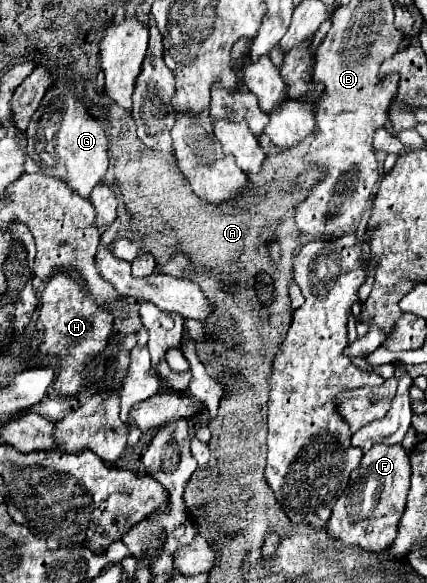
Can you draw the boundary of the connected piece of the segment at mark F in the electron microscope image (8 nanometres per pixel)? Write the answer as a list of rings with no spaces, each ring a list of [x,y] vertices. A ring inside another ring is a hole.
[[[374,444],[362,456],[358,468],[352,470],[350,482],[348,482],[344,494],[338,498],[338,502],[332,510],[328,530],[334,534],[334,538],[342,538],[348,544],[356,544],[356,546],[370,550],[370,552],[382,552],[382,550],[386,550],[386,546],[392,546],[392,542],[396,538],[398,522],[406,510],[408,492],[410,492],[410,458],[408,458],[406,450],[400,444],[394,444],[394,446]]]

